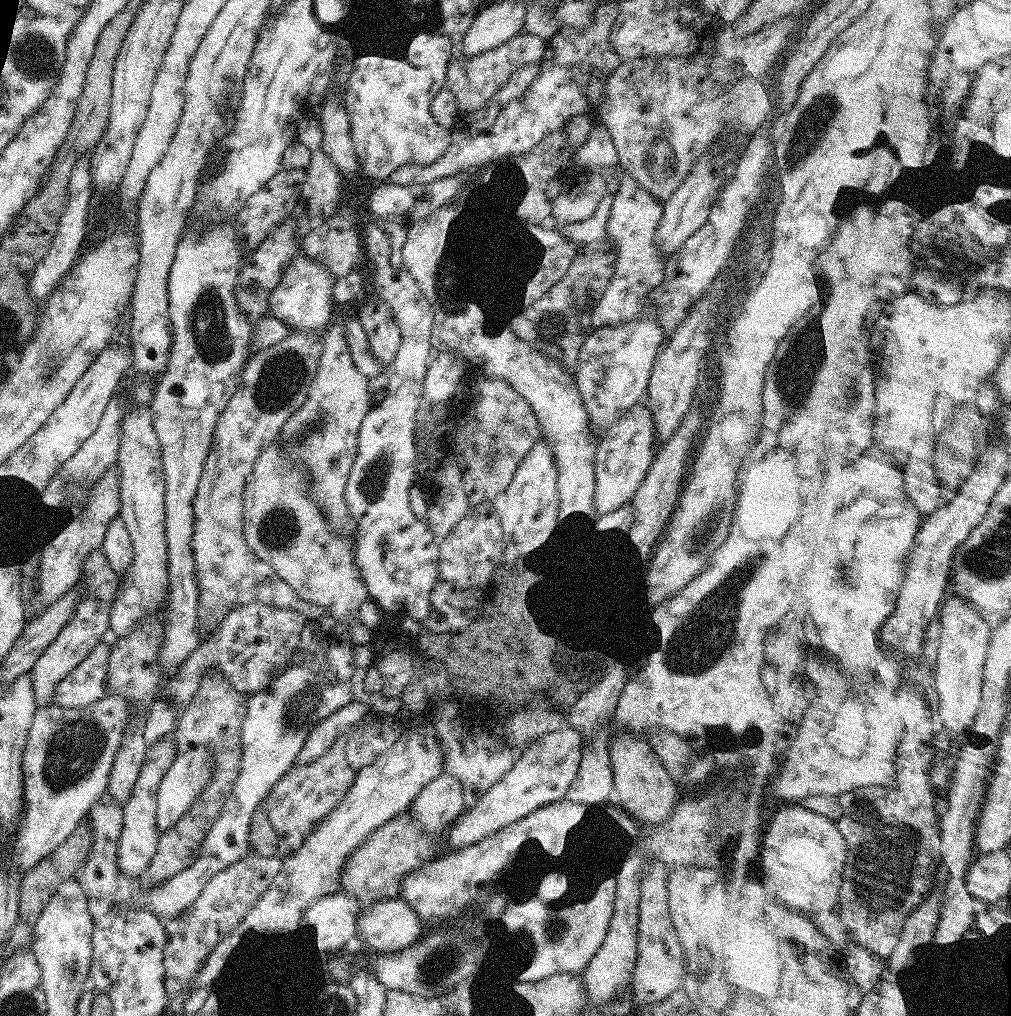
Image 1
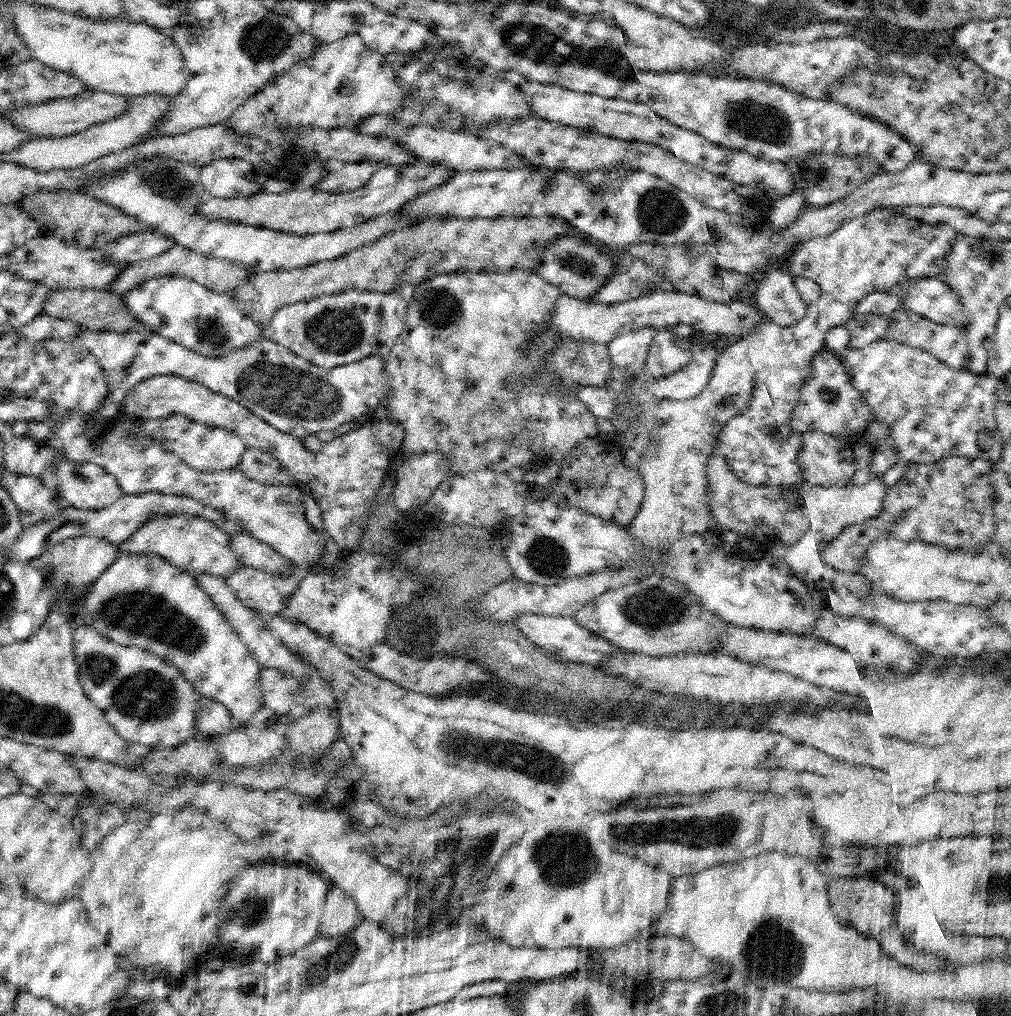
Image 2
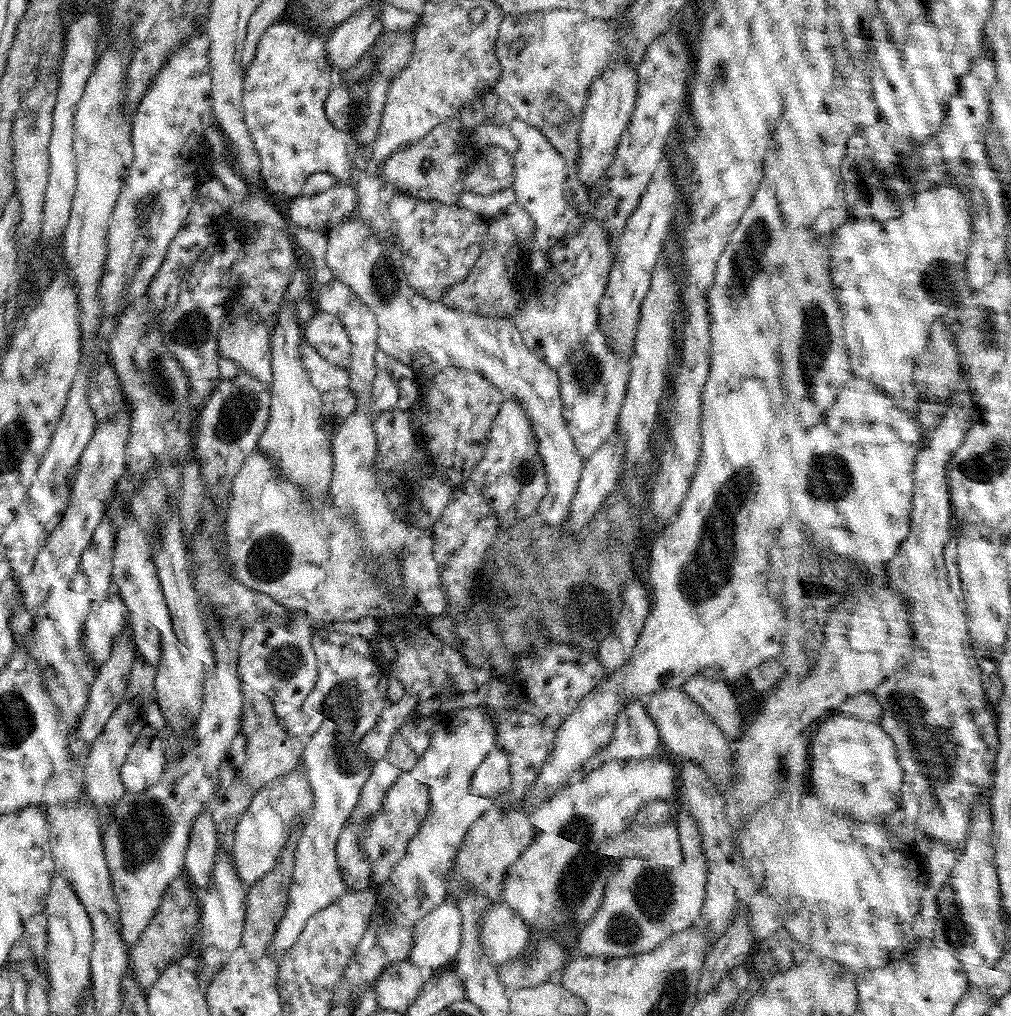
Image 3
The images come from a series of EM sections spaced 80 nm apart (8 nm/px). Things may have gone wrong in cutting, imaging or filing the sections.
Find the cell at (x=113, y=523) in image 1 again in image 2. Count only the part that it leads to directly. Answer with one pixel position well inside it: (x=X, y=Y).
(x=353, y=176)

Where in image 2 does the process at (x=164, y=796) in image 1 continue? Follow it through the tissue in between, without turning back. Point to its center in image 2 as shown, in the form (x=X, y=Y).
(x=181, y=310)

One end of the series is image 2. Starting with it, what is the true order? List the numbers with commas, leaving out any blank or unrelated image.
2, 3, 1

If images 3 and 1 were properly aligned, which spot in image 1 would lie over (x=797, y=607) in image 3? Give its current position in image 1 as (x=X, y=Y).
(x=783, y=696)

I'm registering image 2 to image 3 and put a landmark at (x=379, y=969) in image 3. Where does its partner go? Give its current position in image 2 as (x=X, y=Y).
(x=46, y=426)

